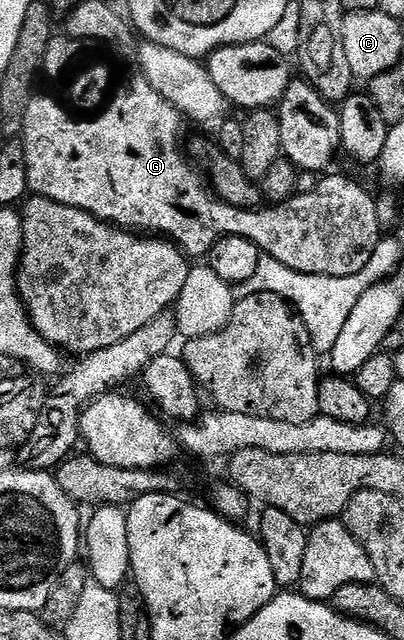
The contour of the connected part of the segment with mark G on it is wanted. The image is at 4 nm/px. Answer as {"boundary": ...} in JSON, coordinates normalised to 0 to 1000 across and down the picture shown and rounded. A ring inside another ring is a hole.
{"boundary":[[[163,53],[141,55],[104,108],[106,123],[129,130],[129,150],[82,148],[64,166],[54,223],[72,302],[153,316],[153,322],[183,322],[319,363],[413,372],[468,403],[512,402],[530,378],[587,369],[619,372],[651,398],[752,431],[856,434],[886,428],[886,422],[906,422],[906,409],[926,403],[926,391],[946,372],[946,358],[931,327],[933,308],[918,306],[886,283],[861,275],[804,273],[787,281],[782,297],[676,319],[673,331],[569,322],[535,311],[507,277],[460,244],[455,252],[446,239],[450,183],[443,172],[411,159],[364,125],[327,127],[285,119],[262,102],[235,100],[208,75],[215,73],[200,64],[178,63]]]}

